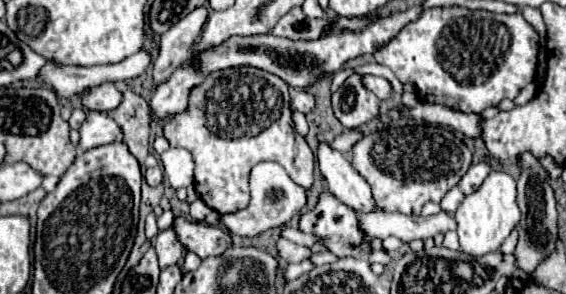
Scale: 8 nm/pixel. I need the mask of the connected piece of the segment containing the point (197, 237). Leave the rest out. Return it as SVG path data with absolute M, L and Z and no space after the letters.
M177 216L173 220L173 230L177 234L177 240L199 258L221 256L231 246L231 236L227 232L205 222L193 222Z

